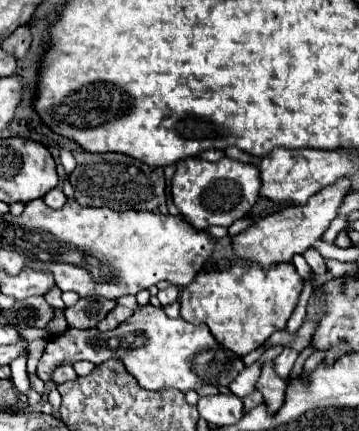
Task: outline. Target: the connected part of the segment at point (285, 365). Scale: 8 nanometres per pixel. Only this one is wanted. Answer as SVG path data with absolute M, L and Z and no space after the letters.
M284 349L284 351L274 359L276 373L278 373L282 379L288 379L290 369L292 369L292 365L294 365L296 357L298 357L298 351L294 351L294 349Z

